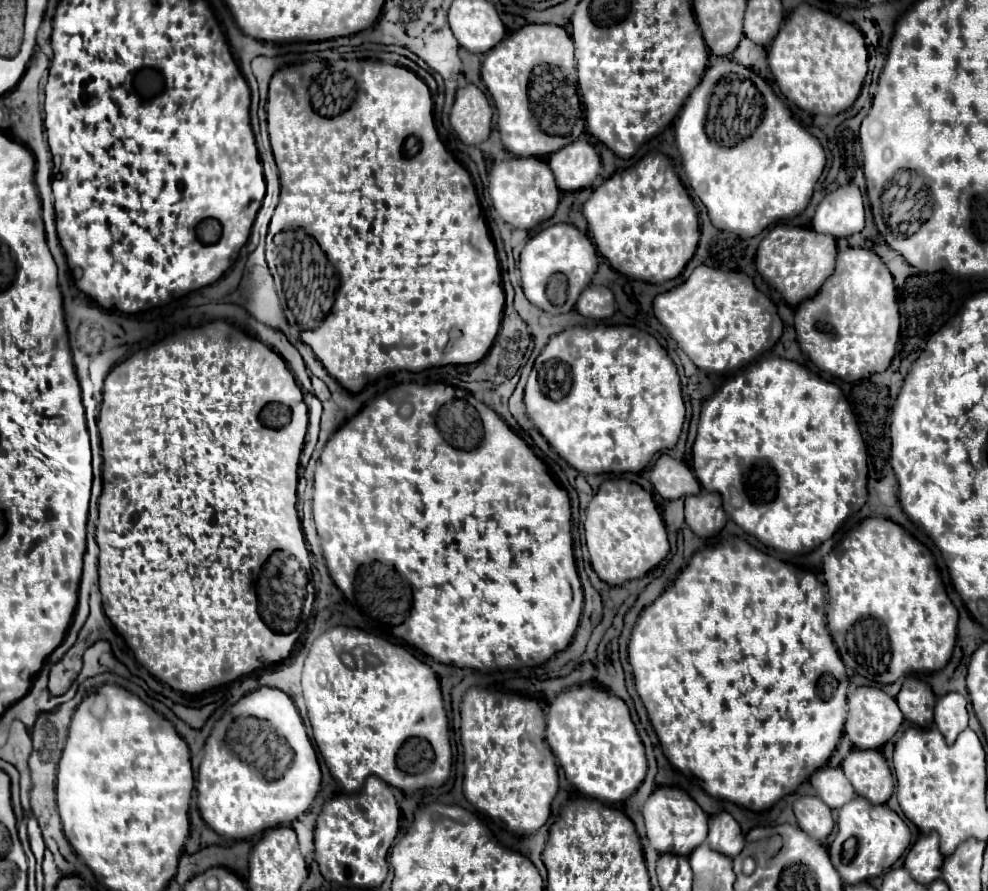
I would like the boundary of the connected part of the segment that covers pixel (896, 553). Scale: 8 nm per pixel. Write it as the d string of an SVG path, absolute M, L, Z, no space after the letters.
M865 518L839 543L839 546L835 546L823 558L822 568L818 572L817 578L827 589L827 627L833 636L835 646L839 648L839 654L841 654L841 660L845 662L845 666L849 666L857 674L865 676L867 680L875 680L879 684L893 684L893 682L897 682L897 678L901 678L903 674L909 674L909 672L923 672L923 670L937 672L941 668L945 668L945 664L949 662L949 658L953 654L953 646L957 639L957 608L953 606L951 600L947 600L945 586L937 574L929 548L919 544L917 540L913 540L913 536L909 536L899 524L895 524L887 518Z

